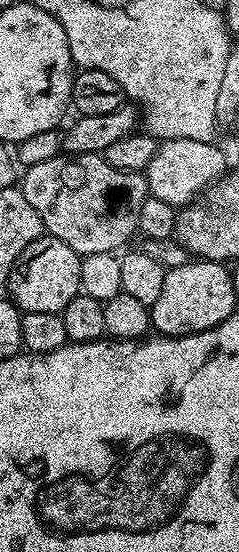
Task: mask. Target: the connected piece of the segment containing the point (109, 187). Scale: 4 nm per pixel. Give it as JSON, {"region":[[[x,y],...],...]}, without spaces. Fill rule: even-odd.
{"region":[[[69,154],[42,160],[42,164],[34,164],[23,171],[22,189],[26,200],[30,200],[30,208],[38,212],[45,231],[51,237],[62,240],[62,244],[70,244],[70,248],[81,256],[94,252],[116,254],[123,251],[129,245],[127,242],[137,237],[138,212],[142,212],[142,204],[150,197],[143,173],[110,168],[110,164],[106,164],[99,154]]]}

